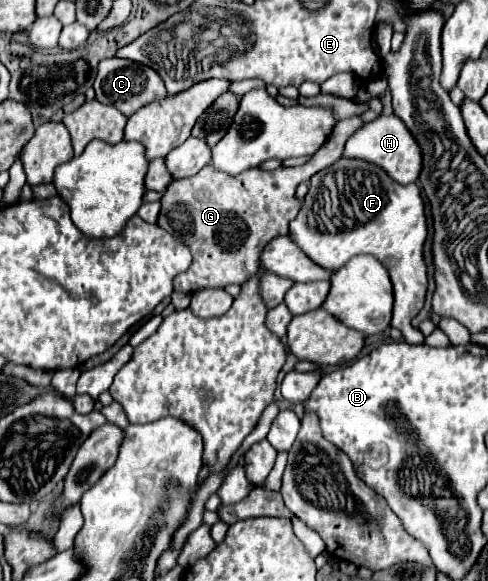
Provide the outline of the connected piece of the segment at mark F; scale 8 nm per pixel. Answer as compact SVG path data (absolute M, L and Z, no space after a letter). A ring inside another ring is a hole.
M342 158L310 178L310 190L304 198L304 206L300 208L300 214L290 222L288 236L316 264L328 270L342 268L352 256L358 254L374 254L376 258L380 258L380 262L388 268L394 284L394 328L408 328L410 320L422 310L428 288L428 264L424 260L428 222L418 184L402 186L376 164ZM328 176L334 176L334 184L338 184L338 196L346 196L350 212L332 208L332 190L328 184Z

